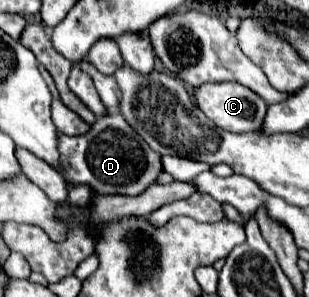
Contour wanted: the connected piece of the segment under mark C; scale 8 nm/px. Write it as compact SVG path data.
M222 81L222 83L206 83L196 87L194 91L196 107L220 129L232 131L232 133L248 133L258 131L258 121L266 115L266 103L262 97L258 97L248 87L234 83L234 81Z

